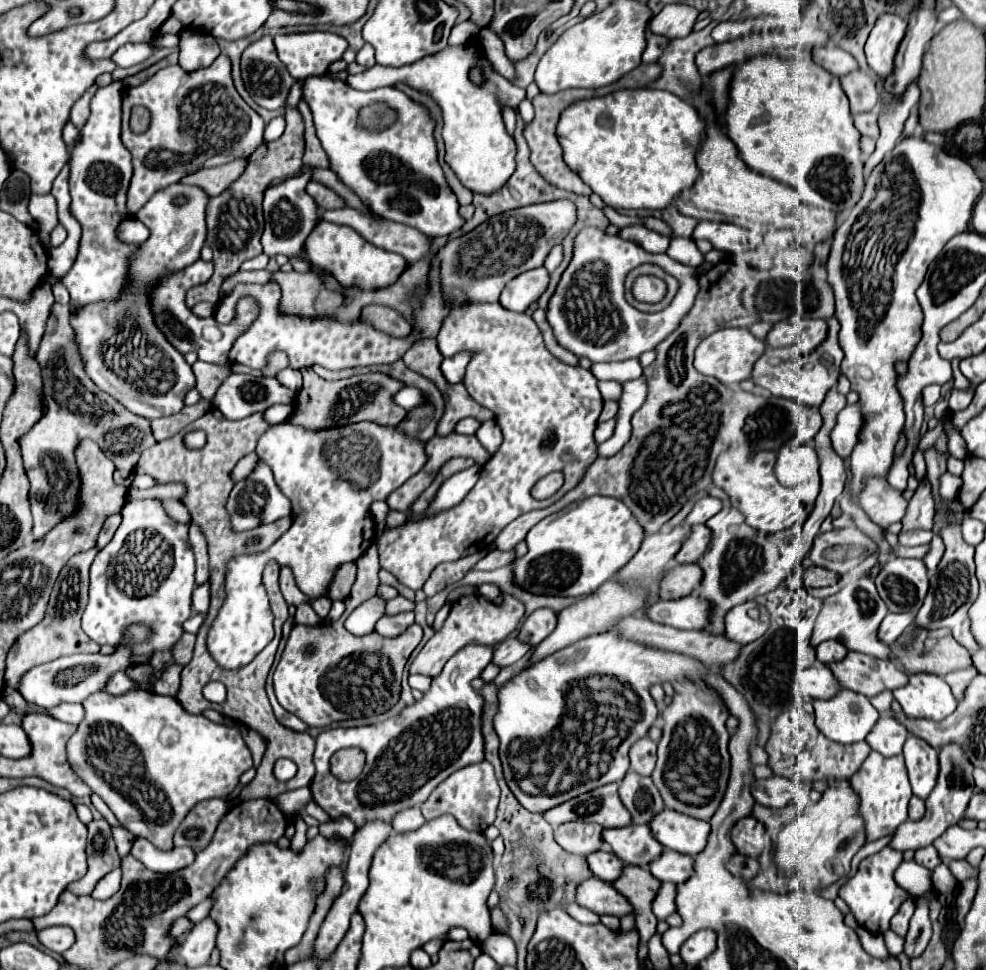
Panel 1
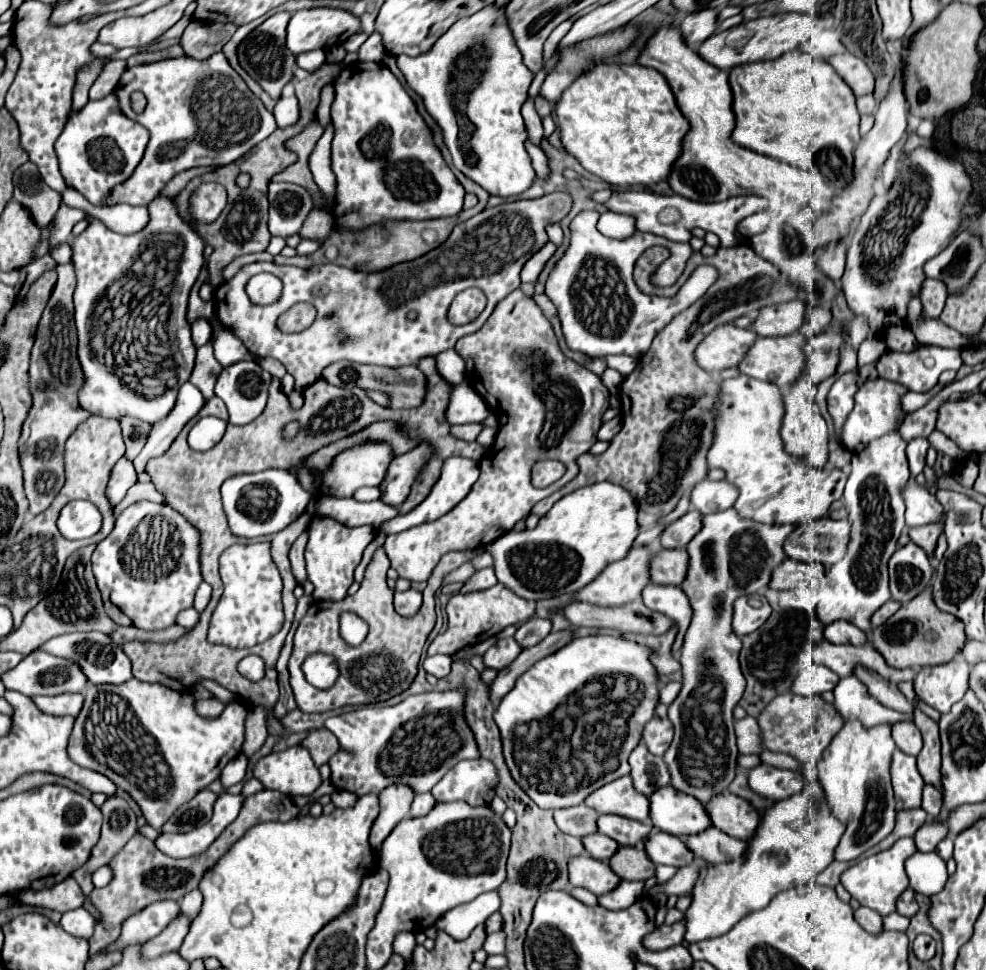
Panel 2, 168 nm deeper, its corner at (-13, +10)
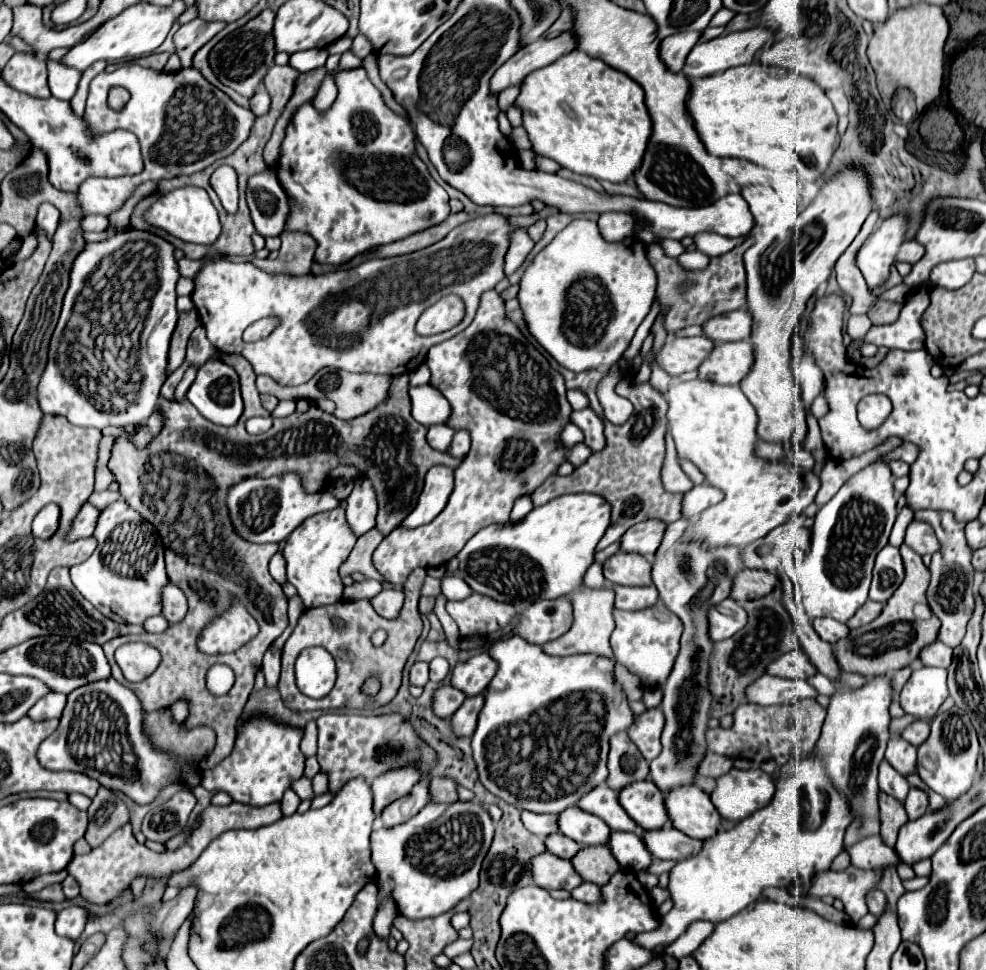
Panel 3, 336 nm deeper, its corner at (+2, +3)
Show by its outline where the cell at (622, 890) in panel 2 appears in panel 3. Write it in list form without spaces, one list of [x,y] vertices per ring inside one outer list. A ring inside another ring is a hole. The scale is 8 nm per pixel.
[[[582,883],[572,891],[572,897],[576,901],[588,903],[588,905],[598,905],[600,903],[600,885],[596,883]]]

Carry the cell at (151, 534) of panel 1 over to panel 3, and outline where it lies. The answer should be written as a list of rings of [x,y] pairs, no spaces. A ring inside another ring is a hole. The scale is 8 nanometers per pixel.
[[[116,501],[100,511],[94,537],[98,539],[96,551],[84,563],[70,567],[74,587],[100,613],[118,623],[144,625],[148,617],[160,615],[160,593],[170,581],[164,565],[164,543],[156,527],[132,511],[126,501]]]

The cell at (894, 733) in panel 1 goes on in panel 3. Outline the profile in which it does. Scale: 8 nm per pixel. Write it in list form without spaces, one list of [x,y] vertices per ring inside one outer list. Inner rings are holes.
[[[890,737],[886,759],[896,771],[900,771],[902,775],[908,775],[916,769],[916,747],[904,741],[902,737]]]

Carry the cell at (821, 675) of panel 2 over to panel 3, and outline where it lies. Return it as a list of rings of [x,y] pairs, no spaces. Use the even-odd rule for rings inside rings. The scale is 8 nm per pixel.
[[[760,677],[746,689],[748,701],[758,705],[786,705],[798,699],[816,697],[816,689],[806,681],[788,681],[784,677]]]

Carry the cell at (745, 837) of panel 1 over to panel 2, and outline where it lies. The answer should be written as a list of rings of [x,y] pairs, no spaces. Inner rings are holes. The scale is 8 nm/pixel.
[[[721,792],[713,796],[705,804],[707,816],[711,820],[711,826],[723,830],[725,834],[737,838],[737,840],[749,840],[755,828],[759,826],[759,814],[757,810],[743,798]]]

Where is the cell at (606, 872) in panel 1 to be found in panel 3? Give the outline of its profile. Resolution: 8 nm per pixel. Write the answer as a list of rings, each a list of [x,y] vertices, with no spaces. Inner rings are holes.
[[[556,833],[556,835],[550,835],[546,837],[546,847],[550,853],[562,857],[562,859],[572,859],[582,847],[576,845],[576,841],[564,837],[562,833]]]

